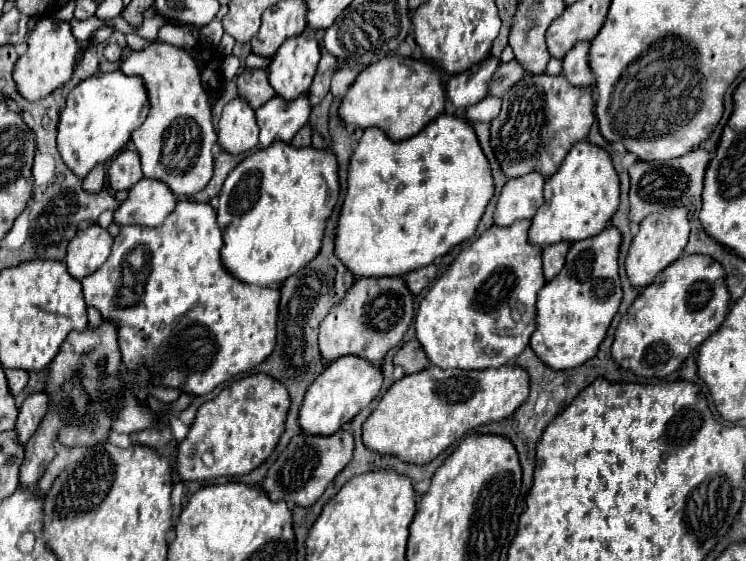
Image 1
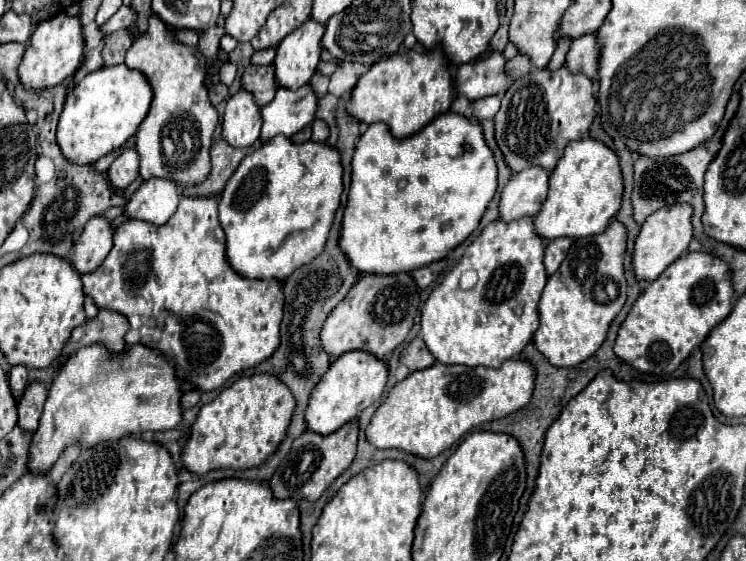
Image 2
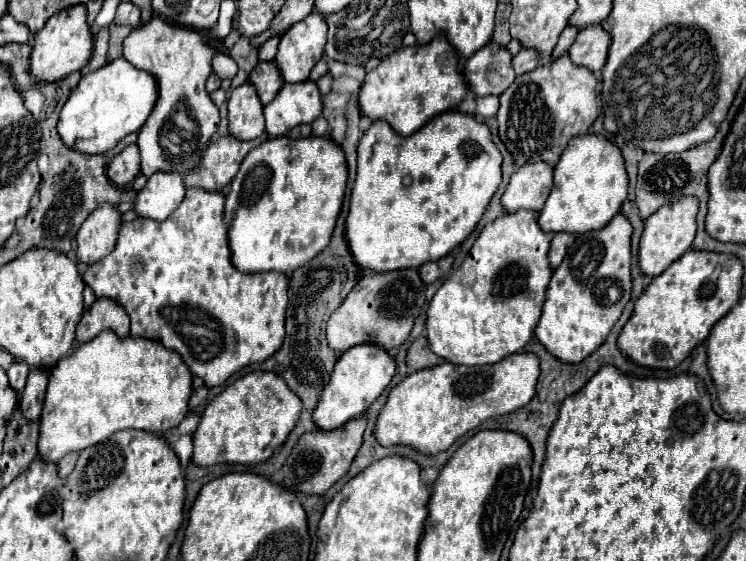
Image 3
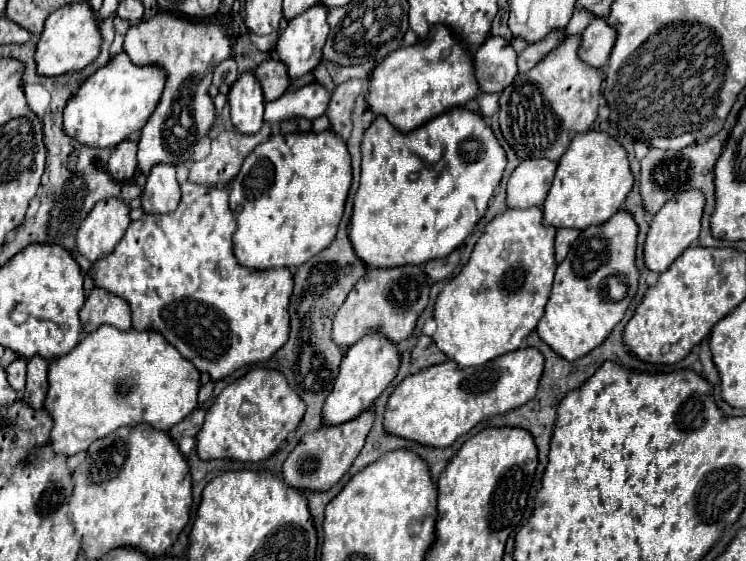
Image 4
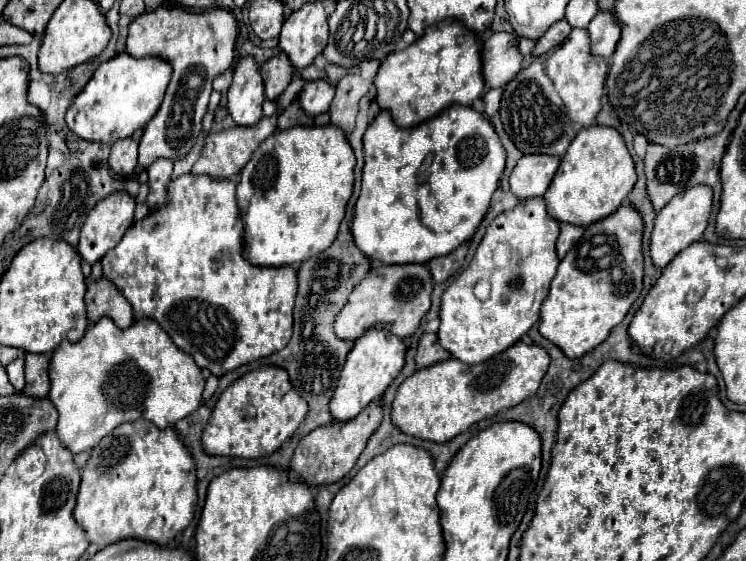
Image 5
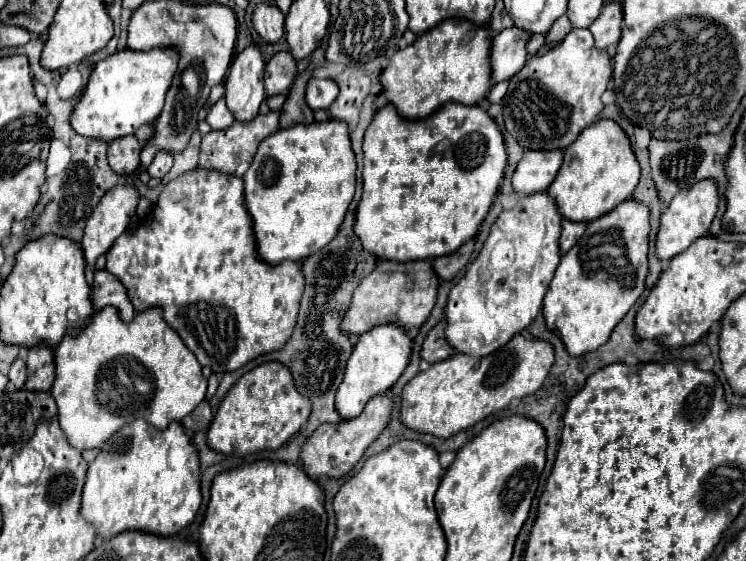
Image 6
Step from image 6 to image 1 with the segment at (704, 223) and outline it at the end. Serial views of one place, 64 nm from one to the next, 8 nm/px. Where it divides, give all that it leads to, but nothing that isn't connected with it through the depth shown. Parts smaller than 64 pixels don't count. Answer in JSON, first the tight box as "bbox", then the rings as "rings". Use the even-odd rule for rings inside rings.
{"bbox":[626,206,690,288],"rings":[[[674,206],[674,208],[664,208],[660,212],[648,214],[640,222],[640,230],[634,236],[630,244],[630,252],[626,258],[626,274],[632,282],[634,288],[648,286],[652,280],[674,260],[678,260],[684,254],[684,248],[688,244],[688,234],[690,234],[690,222],[688,222],[688,210],[684,206]]]}

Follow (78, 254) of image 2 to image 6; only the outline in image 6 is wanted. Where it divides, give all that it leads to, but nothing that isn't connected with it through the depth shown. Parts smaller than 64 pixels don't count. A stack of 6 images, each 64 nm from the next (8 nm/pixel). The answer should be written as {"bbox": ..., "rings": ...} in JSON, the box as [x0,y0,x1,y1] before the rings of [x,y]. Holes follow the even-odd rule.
{"bbox":[82,184,140,268],"rings":[[[116,184],[112,192],[100,200],[92,212],[82,240],[84,258],[90,268],[94,268],[96,258],[114,244],[114,240],[126,230],[130,218],[136,212],[140,192],[134,184]]]}

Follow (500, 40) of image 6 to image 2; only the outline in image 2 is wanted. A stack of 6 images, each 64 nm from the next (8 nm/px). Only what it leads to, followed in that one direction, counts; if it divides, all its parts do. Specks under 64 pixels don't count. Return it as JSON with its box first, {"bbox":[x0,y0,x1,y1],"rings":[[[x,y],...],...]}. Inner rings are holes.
{"bbox":[454,50,512,100],"rings":[[[488,50],[484,56],[478,56],[468,64],[460,64],[454,72],[458,96],[468,96],[470,100],[502,94],[510,82],[512,78],[508,78],[506,72],[506,58],[496,50]]]}

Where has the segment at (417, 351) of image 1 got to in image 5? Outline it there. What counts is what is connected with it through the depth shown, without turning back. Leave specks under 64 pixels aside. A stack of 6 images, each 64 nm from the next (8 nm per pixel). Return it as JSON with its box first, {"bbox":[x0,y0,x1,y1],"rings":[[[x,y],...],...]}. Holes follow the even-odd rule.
{"bbox":[416,332,448,366],"rings":[[[426,332],[418,344],[416,364],[418,366],[432,366],[442,360],[448,360],[448,352],[444,352],[444,348],[440,348],[440,342],[436,340],[436,332]]]}

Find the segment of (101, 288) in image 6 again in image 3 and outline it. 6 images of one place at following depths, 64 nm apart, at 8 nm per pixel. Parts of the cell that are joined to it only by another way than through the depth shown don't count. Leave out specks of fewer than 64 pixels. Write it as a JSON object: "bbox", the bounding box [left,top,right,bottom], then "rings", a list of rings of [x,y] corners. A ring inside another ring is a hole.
{"bbox":[76,296,130,342],"rings":[[[102,296],[102,298],[96,298],[96,302],[88,310],[84,310],[78,322],[76,340],[78,342],[92,340],[96,334],[100,334],[106,328],[112,328],[118,336],[124,338],[130,334],[130,320],[124,308],[116,304],[116,300],[104,300]]]}

